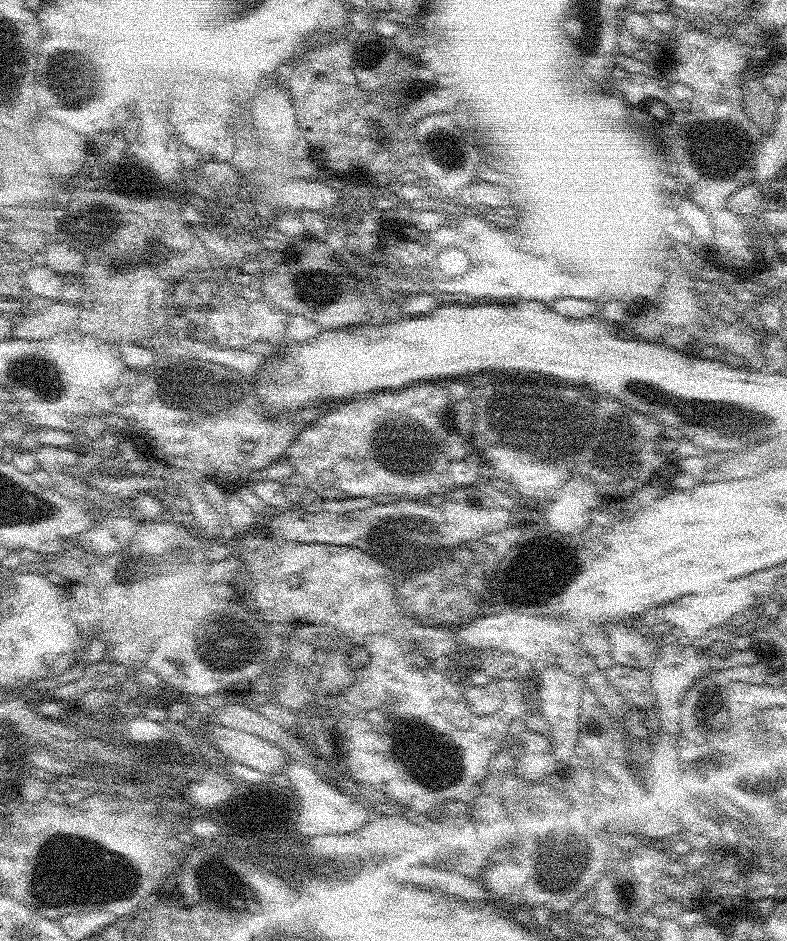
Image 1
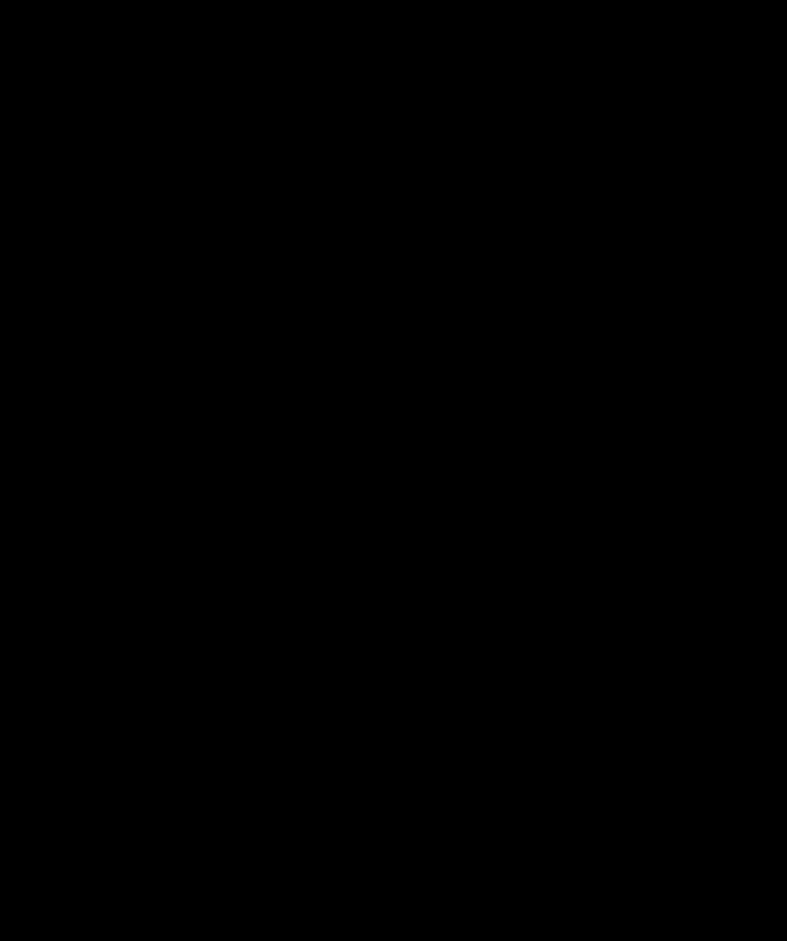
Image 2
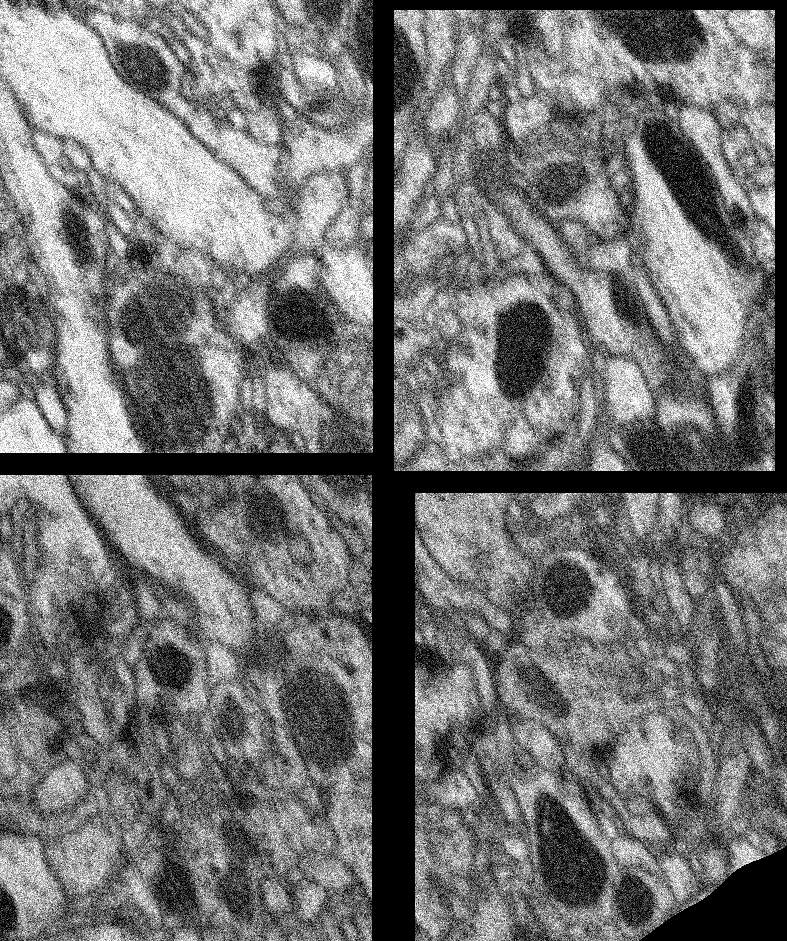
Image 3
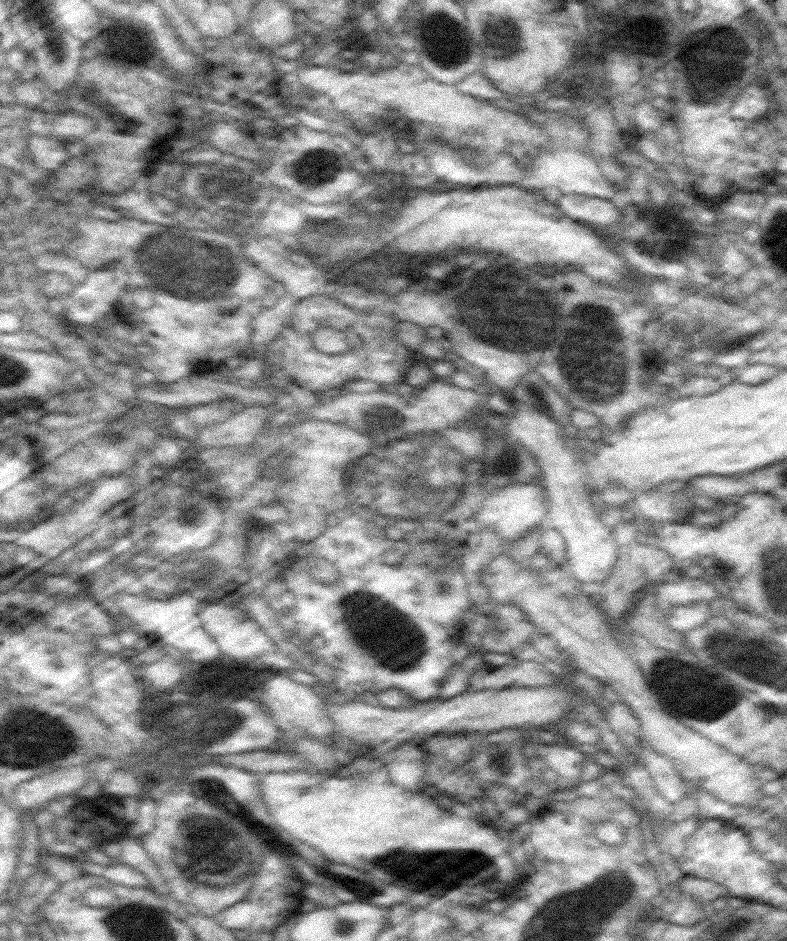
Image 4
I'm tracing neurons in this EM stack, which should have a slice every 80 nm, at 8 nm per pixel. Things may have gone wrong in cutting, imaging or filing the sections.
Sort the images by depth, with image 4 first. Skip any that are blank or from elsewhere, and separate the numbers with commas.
4, 3, 1

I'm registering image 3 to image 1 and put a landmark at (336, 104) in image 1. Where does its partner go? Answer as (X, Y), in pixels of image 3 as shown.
(6, 751)

